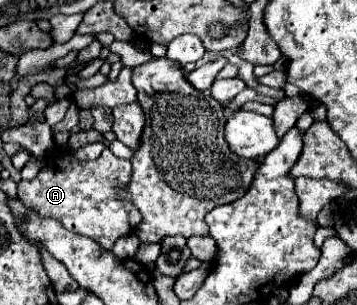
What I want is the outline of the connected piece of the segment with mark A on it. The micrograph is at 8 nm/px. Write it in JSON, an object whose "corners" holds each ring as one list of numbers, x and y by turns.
{"corners":[[55,147,43,157,43,167,35,179,17,183,17,199,39,217,53,217,67,231,85,235,105,251,111,251,119,237,133,233,141,223,137,207,129,199,119,197,117,191,123,187,119,179,131,179,131,161,115,157,109,149,103,149,93,161,79,161,71,149]]}

